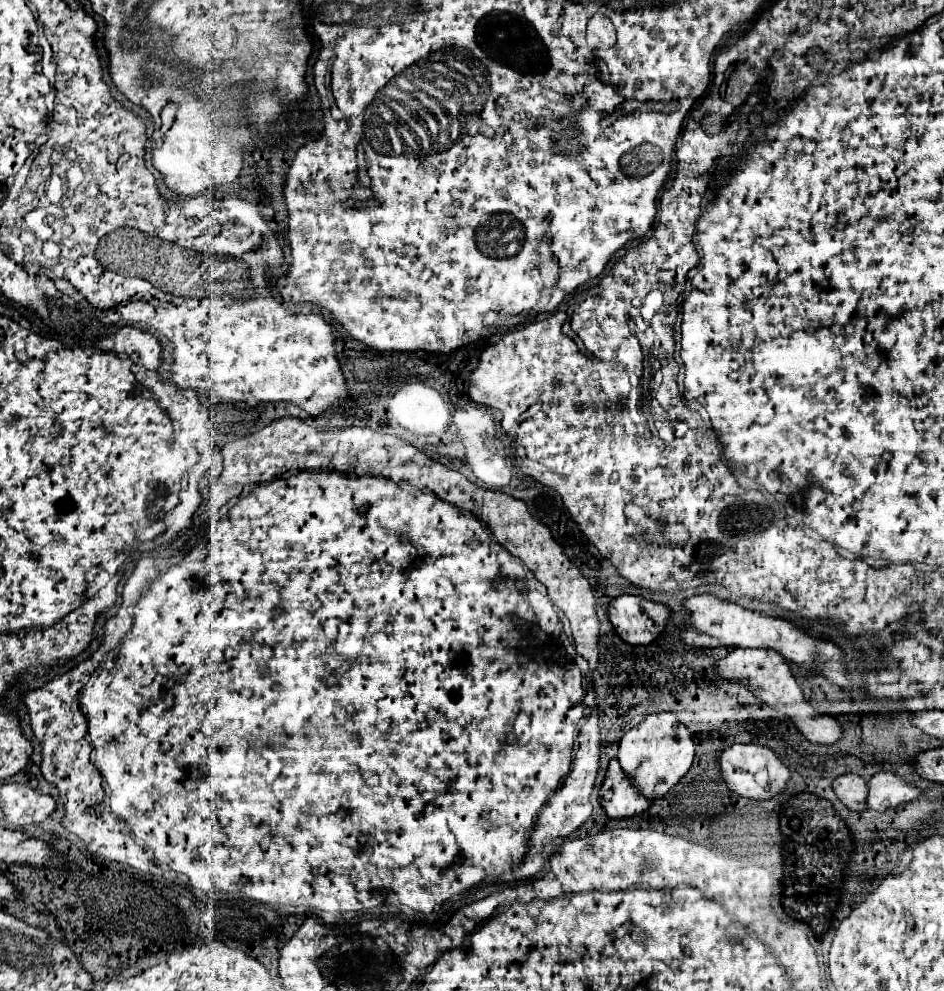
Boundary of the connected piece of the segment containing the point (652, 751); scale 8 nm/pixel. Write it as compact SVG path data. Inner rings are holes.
M655 711L655 713L645 715L645 719L635 729L629 729L621 737L621 741L619 741L619 755L617 755L621 767L629 773L629 777L635 779L637 787L641 791L645 791L645 797L649 797L649 799L663 797L689 771L689 767L693 763L693 757L695 757L695 741L691 737L689 729L677 719L675 711Z

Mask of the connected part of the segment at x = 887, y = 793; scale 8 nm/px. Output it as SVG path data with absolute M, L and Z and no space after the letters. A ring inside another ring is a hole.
M891 771L875 773L869 779L867 787L869 787L869 807L875 811L897 807L899 803L913 801L921 795L919 787L905 783L897 773L891 773Z

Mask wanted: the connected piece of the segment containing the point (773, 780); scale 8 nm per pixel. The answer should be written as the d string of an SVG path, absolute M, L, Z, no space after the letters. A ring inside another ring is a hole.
M757 743L731 745L725 751L721 751L719 761L721 761L723 779L727 781L729 789L749 799L771 799L775 795L781 795L787 789L787 783L791 777L789 767L785 767L783 761L769 747L763 747Z

